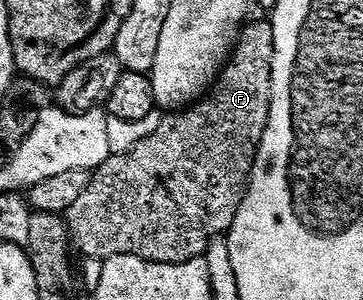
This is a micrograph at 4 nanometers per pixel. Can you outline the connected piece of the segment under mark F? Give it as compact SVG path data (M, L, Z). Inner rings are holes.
M272 20L249 21L242 28L217 84L204 99L188 109L162 116L155 135L147 135L131 151L112 154L95 170L87 191L75 199L67 214L72 244L78 254L82 253L82 258L135 255L160 265L182 265L202 260L209 244L228 234L245 198L257 148L267 131L274 59Z

